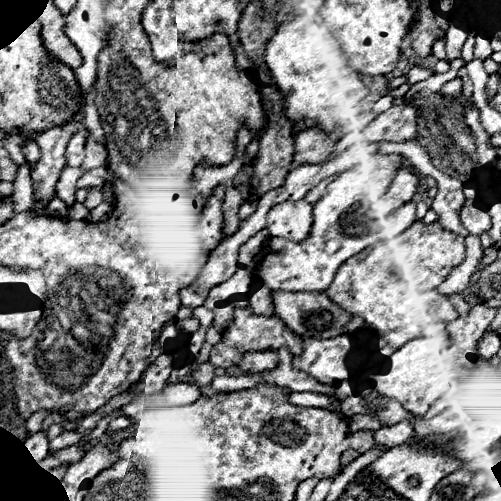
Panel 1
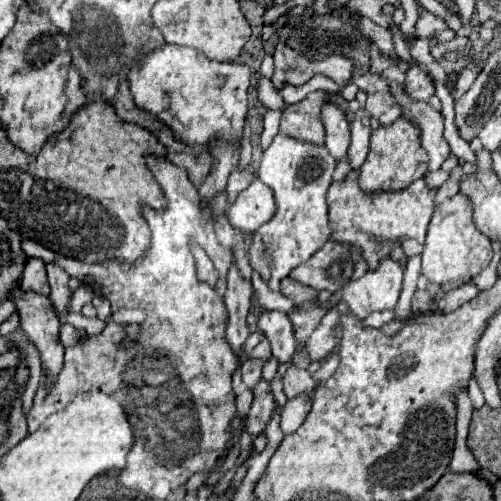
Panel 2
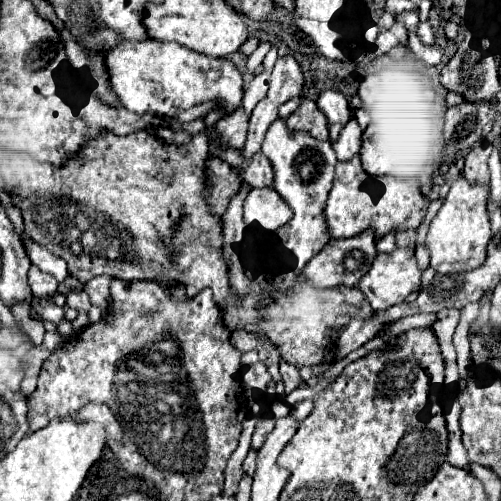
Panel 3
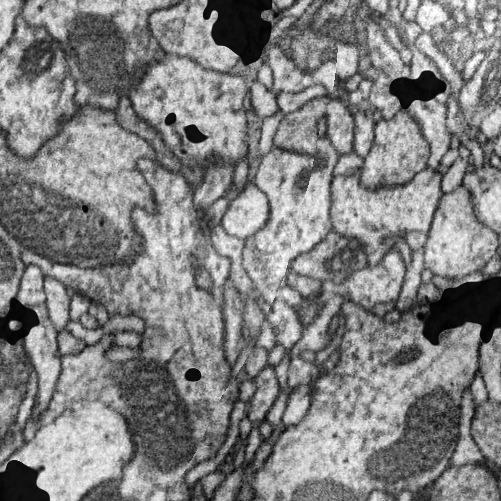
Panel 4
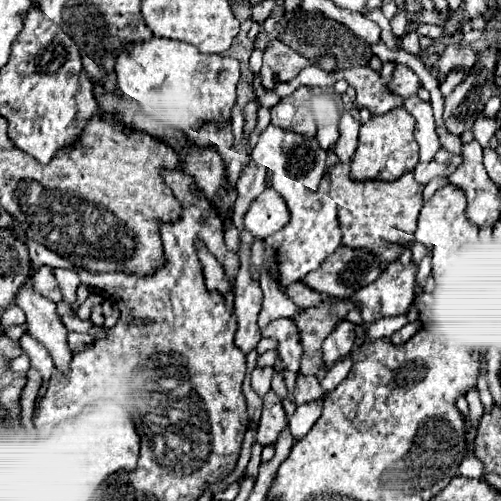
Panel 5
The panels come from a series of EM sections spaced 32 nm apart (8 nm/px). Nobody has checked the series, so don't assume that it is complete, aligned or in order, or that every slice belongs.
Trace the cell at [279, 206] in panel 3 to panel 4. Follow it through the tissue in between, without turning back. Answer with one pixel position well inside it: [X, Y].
[247, 214]

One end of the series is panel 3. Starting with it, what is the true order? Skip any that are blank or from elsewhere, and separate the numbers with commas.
3, 1, 5, 2, 4

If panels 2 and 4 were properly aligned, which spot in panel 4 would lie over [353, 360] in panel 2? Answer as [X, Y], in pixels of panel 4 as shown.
[356, 351]

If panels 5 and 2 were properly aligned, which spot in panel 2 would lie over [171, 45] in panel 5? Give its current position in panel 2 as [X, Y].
[181, 51]

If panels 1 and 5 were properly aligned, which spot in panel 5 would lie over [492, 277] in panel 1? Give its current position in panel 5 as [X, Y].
[451, 116]

